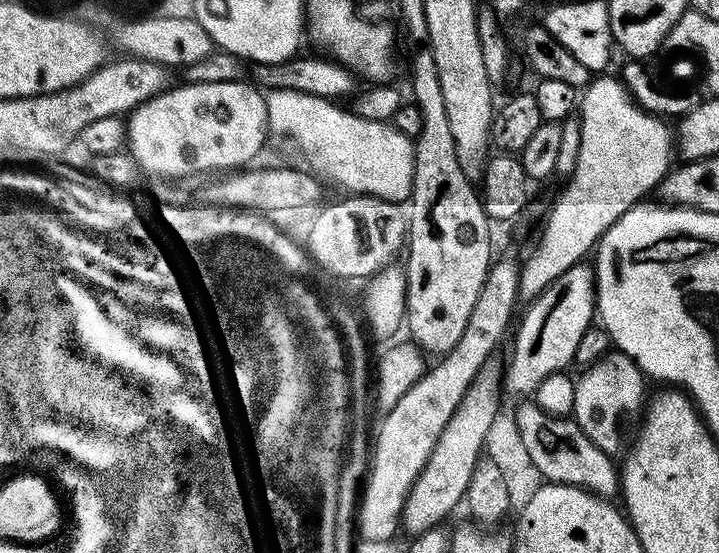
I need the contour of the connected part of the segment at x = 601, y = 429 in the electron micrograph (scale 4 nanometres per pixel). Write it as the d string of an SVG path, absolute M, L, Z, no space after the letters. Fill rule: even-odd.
M609 350L603 358L583 369L575 381L574 406L571 419L602 450L605 455L615 457L616 452L623 453L629 447L634 436L634 429L641 423L646 407L644 383L646 377L625 352Z

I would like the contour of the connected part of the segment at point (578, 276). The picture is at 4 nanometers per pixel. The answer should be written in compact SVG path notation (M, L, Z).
M581 262L575 264L566 274L562 274L537 300L531 301L524 312L524 317L515 325L516 341L512 344L512 361L509 362L508 368L503 369L502 384L505 389L508 388L516 396L524 396L535 393L536 388L555 372L564 372L567 364L570 365L576 359L578 342L582 342L582 334L593 327L594 317L596 316L596 273L591 267L587 268L587 263Z

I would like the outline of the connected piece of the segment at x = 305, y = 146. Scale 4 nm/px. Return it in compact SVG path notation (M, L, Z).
M292 89L269 90L265 93L264 100L271 135L288 139L310 164L308 166L313 173L340 184L348 189L345 191L355 195L378 197L397 204L411 197L415 170L415 141L397 130L393 123L364 119L355 111L346 111L338 107L340 105L329 98Z

